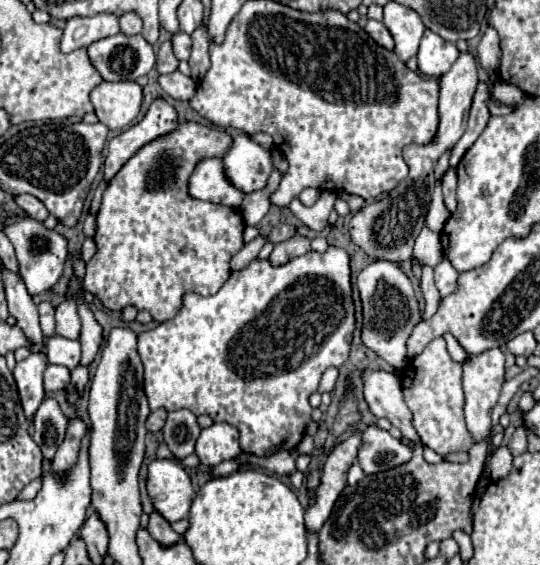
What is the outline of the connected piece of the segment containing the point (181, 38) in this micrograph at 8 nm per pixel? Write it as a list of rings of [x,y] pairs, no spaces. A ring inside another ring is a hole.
[[[176,32],[172,36],[172,50],[174,50],[174,56],[178,60],[188,60],[190,58],[190,50],[192,50],[190,36],[184,34],[184,32]]]

